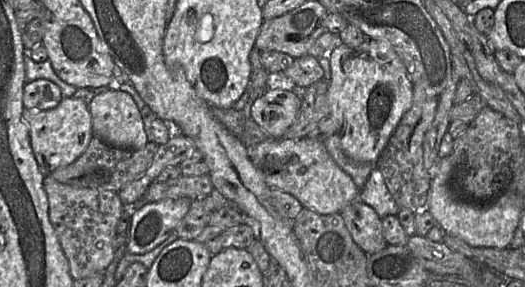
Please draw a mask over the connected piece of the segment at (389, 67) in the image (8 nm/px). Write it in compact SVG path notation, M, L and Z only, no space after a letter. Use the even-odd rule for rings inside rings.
M367 39L356 49L345 44L336 47L330 54L330 67L329 116L338 124L341 146L353 161L374 164L412 104L413 83L405 64L387 43Z

